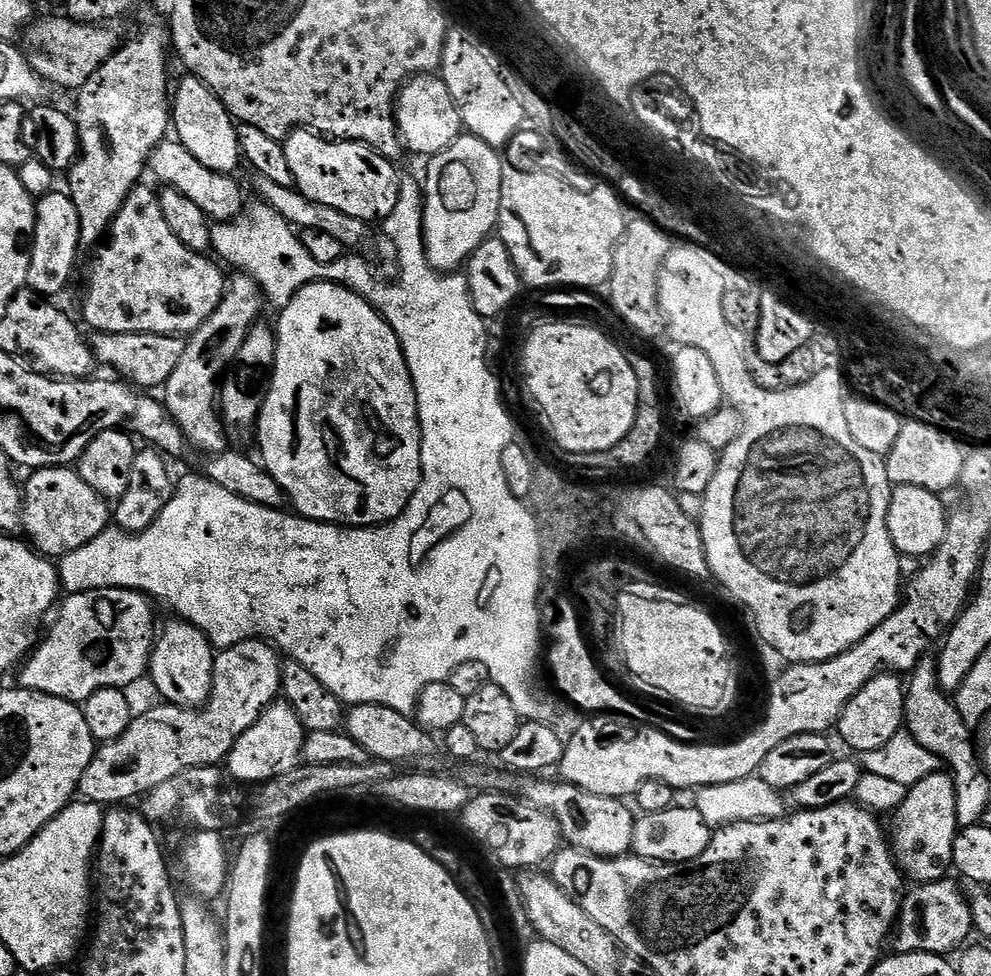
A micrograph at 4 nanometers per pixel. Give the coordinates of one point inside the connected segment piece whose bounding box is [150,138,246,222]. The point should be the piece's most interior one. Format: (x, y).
(215, 193)

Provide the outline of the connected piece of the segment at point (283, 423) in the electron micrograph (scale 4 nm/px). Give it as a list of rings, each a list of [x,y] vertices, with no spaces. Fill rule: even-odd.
[[[327,282],[306,284],[292,295],[292,301],[283,305],[279,312],[280,321],[275,321],[274,324],[276,363],[272,365],[268,393],[260,417],[254,425],[256,440],[260,443],[259,459],[262,461],[264,471],[274,478],[274,482],[278,482],[278,486],[282,486],[290,508],[292,504],[291,511],[295,515],[304,517],[305,520],[317,520],[323,524],[342,524],[350,528],[375,528],[377,524],[388,524],[406,510],[410,498],[414,498],[418,490],[420,479],[424,477],[420,469],[422,446],[416,387],[394,330],[363,296],[351,292],[341,284]]]

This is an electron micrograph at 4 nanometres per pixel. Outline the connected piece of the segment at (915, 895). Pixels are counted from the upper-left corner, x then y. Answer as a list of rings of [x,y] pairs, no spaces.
[[[952,878],[936,880],[933,884],[921,884],[913,889],[900,902],[900,916],[894,929],[895,951],[933,952],[936,956],[943,957],[947,957],[948,952],[955,953],[965,943],[963,940],[974,932],[972,909],[966,896],[964,900],[959,886]]]

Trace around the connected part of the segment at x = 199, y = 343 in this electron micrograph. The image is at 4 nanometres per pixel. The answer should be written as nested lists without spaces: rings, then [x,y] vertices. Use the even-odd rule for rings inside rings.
[[[236,274],[236,277],[229,279],[226,284],[226,291],[220,305],[210,314],[206,322],[197,332],[191,333],[187,337],[182,359],[179,360],[174,374],[165,382],[162,389],[162,403],[168,409],[169,414],[174,418],[174,422],[180,428],[184,437],[188,440],[193,449],[204,452],[205,457],[215,456],[217,452],[229,451],[230,444],[224,438],[226,425],[218,411],[218,393],[222,383],[222,377],[231,369],[233,360],[236,359],[238,350],[242,350],[242,342],[246,342],[246,334],[261,319],[260,300],[262,304],[262,293],[259,284],[250,276]]]

